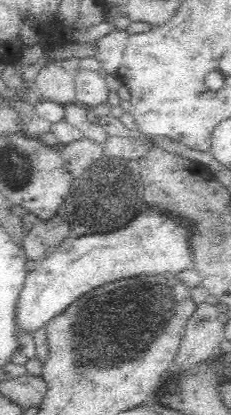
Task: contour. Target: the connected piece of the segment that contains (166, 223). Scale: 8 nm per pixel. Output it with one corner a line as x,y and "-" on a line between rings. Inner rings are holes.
152,208
116,233
68,238
61,244
55,253
39,261
25,279
17,307
20,332
38,330
74,299
108,281
142,274
175,274
190,267
191,252
184,238
184,228

